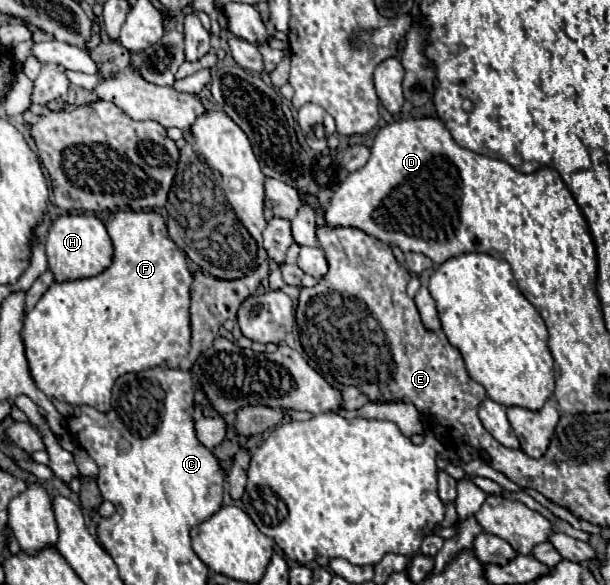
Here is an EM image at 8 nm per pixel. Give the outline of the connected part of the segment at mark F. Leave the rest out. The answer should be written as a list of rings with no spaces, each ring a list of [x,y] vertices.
[[[118,210],[118,212],[110,212],[108,214],[108,220],[106,220],[106,230],[110,234],[110,240],[114,244],[114,258],[112,258],[112,264],[92,276],[92,278],[78,278],[78,280],[68,280],[68,282],[54,282],[52,288],[38,300],[38,304],[26,314],[26,320],[24,320],[24,330],[22,330],[22,336],[24,336],[24,346],[26,346],[26,356],[28,356],[28,362],[30,362],[30,372],[32,372],[32,378],[36,382],[36,386],[46,394],[46,396],[54,396],[58,400],[64,400],[68,404],[76,404],[76,406],[82,406],[82,404],[88,404],[92,408],[96,408],[98,412],[108,412],[111,409],[112,399],[112,384],[116,380],[116,376],[124,374],[124,372],[140,372],[144,368],[150,368],[150,366],[168,366],[168,368],[178,368],[182,364],[182,360],[188,356],[188,350],[190,350],[190,334],[192,334],[192,328],[190,328],[190,302],[192,302],[192,272],[188,268],[188,260],[186,260],[186,254],[182,248],[178,248],[174,244],[174,240],[168,236],[168,228],[166,228],[166,220],[162,214],[158,212],[152,212],[152,210],[142,210],[142,212],[134,212],[134,210]]]

